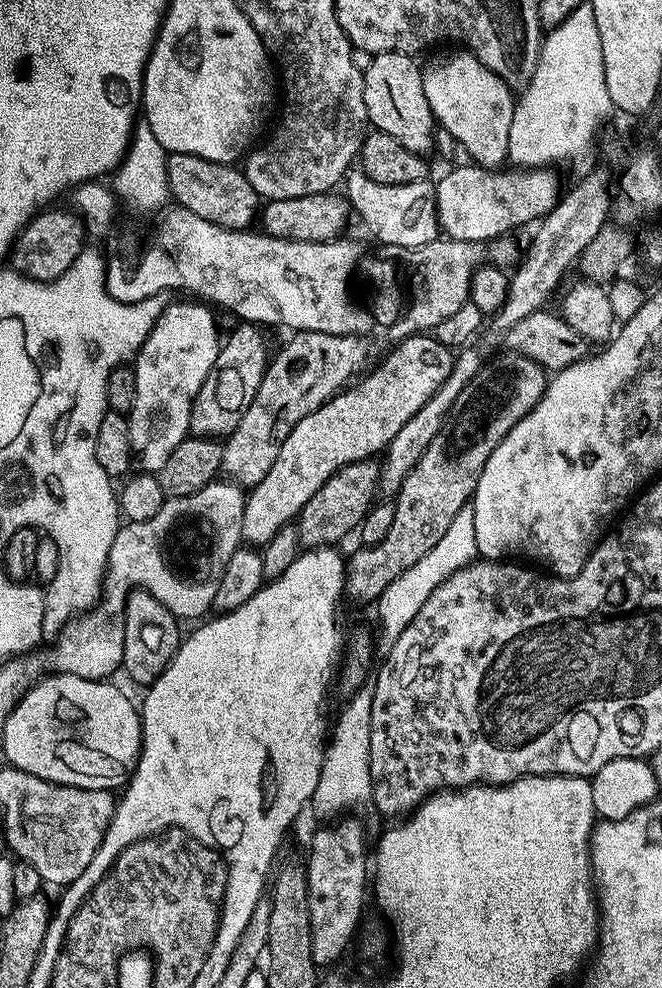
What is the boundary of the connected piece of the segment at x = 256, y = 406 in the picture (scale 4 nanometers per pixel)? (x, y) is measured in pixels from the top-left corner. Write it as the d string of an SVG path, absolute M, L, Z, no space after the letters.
M296 332L293 337L277 356L275 353L269 359L253 401L242 414L237 428L223 441L223 475L245 490L266 478L290 430L294 430L306 414L318 410L341 391L353 379L352 372L358 371L368 360L369 341L359 336Z

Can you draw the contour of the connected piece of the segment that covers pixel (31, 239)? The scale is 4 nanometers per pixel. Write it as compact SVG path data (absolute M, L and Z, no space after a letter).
M49 207L25 224L10 253L10 264L15 271L31 280L56 280L78 259L86 247L86 229L79 212Z

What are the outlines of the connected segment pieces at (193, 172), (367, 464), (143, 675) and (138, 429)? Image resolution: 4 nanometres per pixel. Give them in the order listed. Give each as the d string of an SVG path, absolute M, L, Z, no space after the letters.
M174 152L169 155L166 176L171 199L179 207L198 214L198 218L206 218L206 222L223 228L241 230L251 229L255 220L257 223L262 200L239 167L210 162L194 154Z
M372 458L342 466L325 482L322 490L318 490L318 494L314 494L314 498L310 498L310 502L306 502L306 506L302 506L299 517L295 521L295 526L298 530L300 543L305 549L330 548L339 545L339 540L346 539L351 532L353 535L359 529L364 517L377 499L380 487L380 467L381 465Z
M133 590L124 607L124 662L123 671L136 684L153 684L164 673L164 667L172 661L172 655L180 647L181 625L169 605L158 602L148 592Z
M200 302L192 303L196 304L169 303L134 357L138 395L126 417L131 459L144 474L162 470L170 454L174 454L174 449L189 435L188 423L195 396L210 374L222 345L222 334L220 336L212 317L213 309Z

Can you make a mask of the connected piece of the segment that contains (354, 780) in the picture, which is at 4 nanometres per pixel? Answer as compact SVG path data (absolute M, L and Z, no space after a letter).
M365 679L364 683L348 698L348 705L334 720L330 739L324 749L322 774L318 774L318 786L310 801L311 811L320 816L336 818L348 814L351 808L360 808L372 799L372 779L370 778L370 722L374 702L375 679Z

